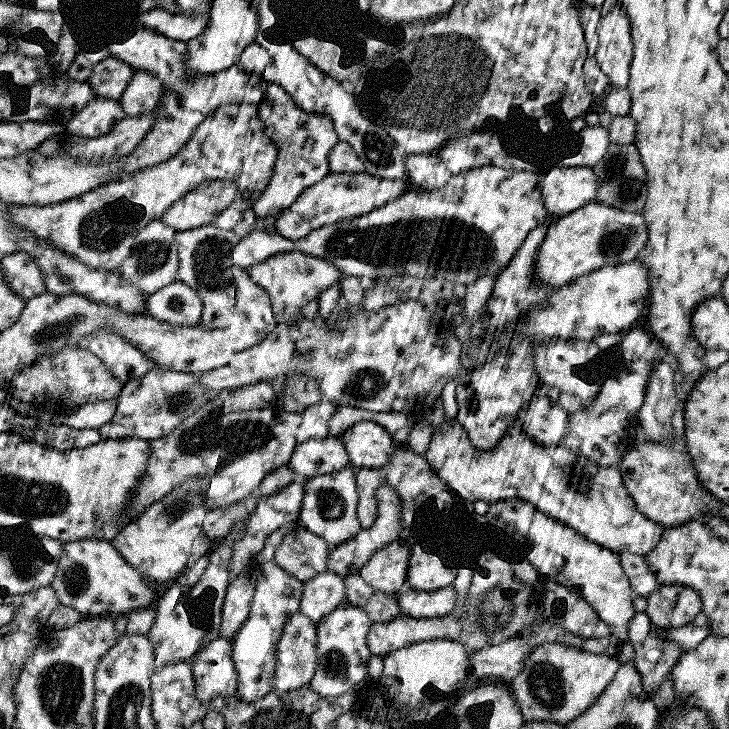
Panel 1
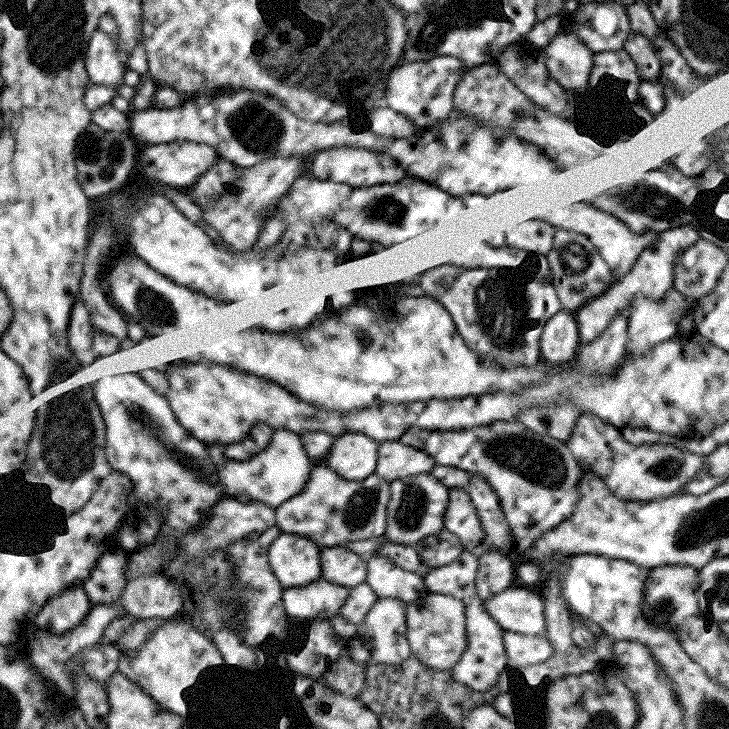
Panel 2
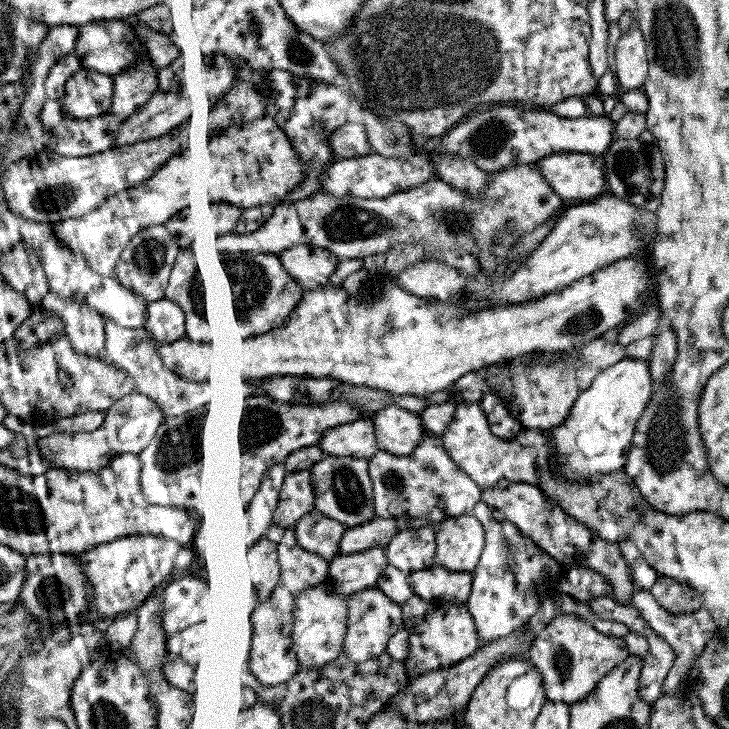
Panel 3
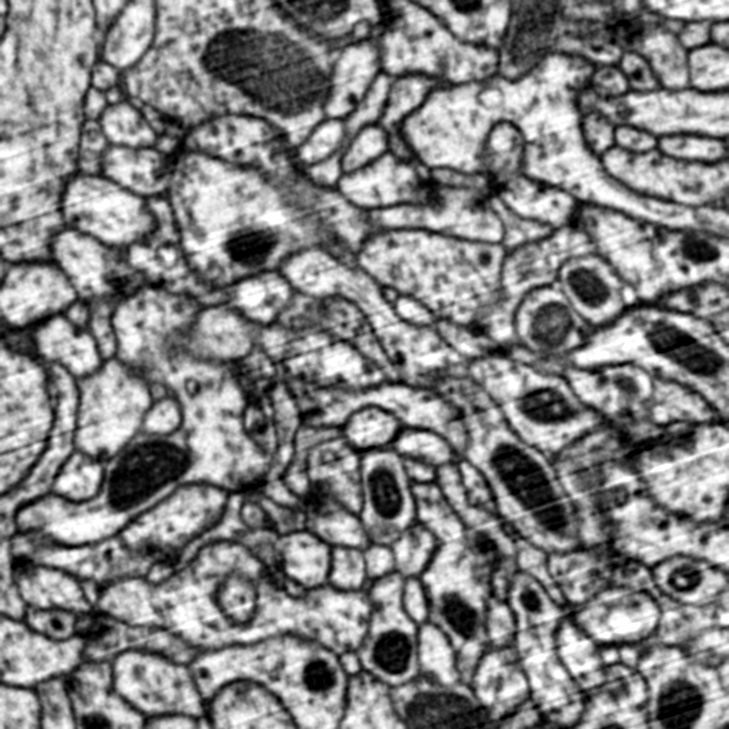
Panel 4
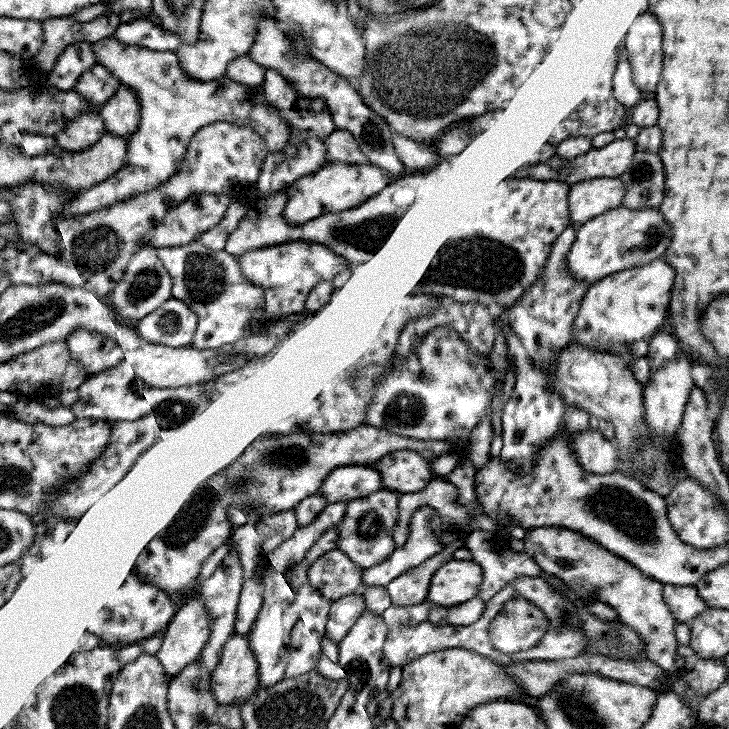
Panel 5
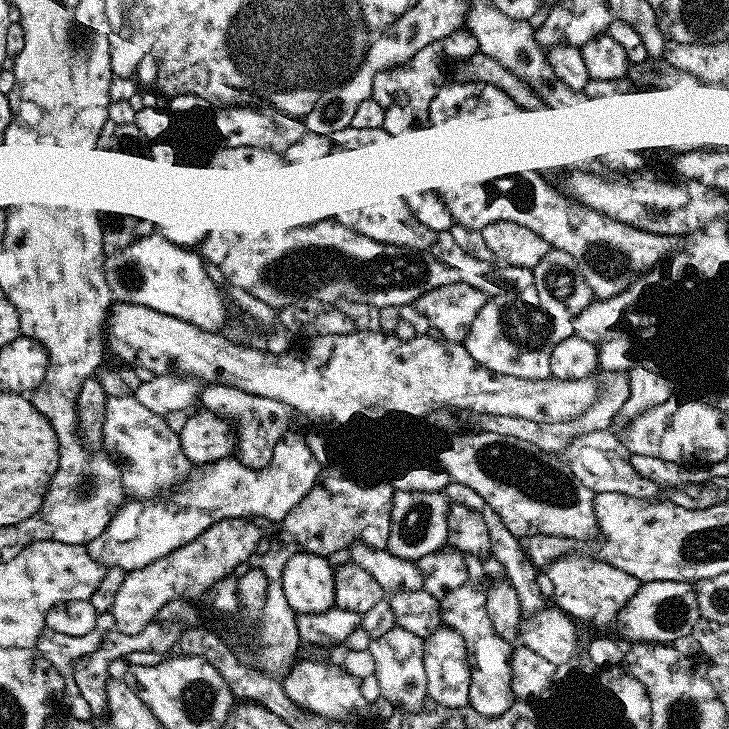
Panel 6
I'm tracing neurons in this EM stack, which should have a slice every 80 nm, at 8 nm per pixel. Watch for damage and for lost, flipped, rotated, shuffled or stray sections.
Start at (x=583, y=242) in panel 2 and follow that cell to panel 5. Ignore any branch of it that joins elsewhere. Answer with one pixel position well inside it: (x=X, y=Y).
(x=147, y=285)

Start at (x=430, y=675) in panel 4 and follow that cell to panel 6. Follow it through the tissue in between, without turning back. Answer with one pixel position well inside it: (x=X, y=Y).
(x=444, y=658)

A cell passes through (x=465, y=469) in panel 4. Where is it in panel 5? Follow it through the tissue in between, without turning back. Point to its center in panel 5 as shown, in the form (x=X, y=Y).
(x=273, y=531)

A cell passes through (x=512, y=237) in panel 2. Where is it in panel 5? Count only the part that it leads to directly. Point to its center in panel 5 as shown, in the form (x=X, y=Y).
(x=185, y=225)

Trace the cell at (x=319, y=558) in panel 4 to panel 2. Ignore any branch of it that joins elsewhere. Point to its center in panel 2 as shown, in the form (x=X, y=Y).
(x=294, y=560)

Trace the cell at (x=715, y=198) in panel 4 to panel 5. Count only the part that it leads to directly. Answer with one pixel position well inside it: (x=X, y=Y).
(x=78, y=171)

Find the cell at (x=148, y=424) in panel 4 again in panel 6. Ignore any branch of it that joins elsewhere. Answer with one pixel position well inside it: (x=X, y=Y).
(x=204, y=439)

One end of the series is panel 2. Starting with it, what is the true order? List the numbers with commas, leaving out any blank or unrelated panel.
2, 3, 6, 1, 5, 4

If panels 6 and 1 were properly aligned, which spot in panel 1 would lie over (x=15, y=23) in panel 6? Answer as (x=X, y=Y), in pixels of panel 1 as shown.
(x=725, y=41)

